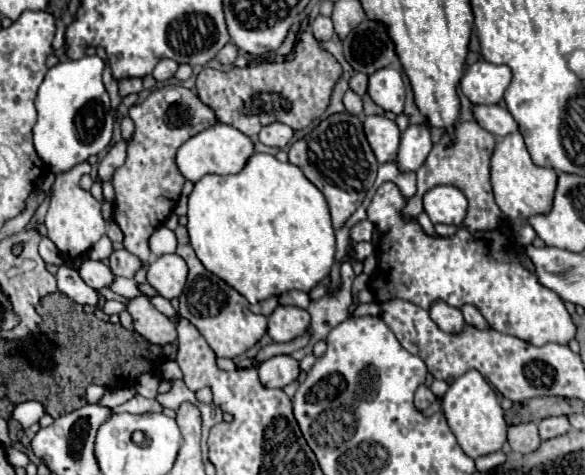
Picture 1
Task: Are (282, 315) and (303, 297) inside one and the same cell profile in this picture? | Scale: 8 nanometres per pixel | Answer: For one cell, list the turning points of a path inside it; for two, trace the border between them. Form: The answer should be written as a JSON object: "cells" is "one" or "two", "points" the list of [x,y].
{"cells":"two","points":[[280,305],[291,305],[297,306],[297,308],[307,309]]}

